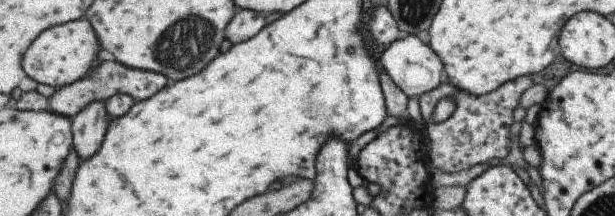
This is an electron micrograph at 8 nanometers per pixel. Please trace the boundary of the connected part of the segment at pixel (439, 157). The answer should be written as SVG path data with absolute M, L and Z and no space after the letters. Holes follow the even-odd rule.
M521 76L506 84L500 85L491 93L482 96L469 95L468 93L459 91L451 87L447 81L442 82L431 91L421 94L418 97L420 114L425 124L425 132L428 134L430 152L424 151L428 170L438 168L442 172L458 172L467 170L475 164L484 164L489 161L497 161L497 159L507 158L510 147L514 140L509 139L509 127L513 123L512 112L518 106L519 96L531 87L532 83L529 76ZM443 99L452 99L454 108L451 115L443 121L435 122L432 120L434 107Z

